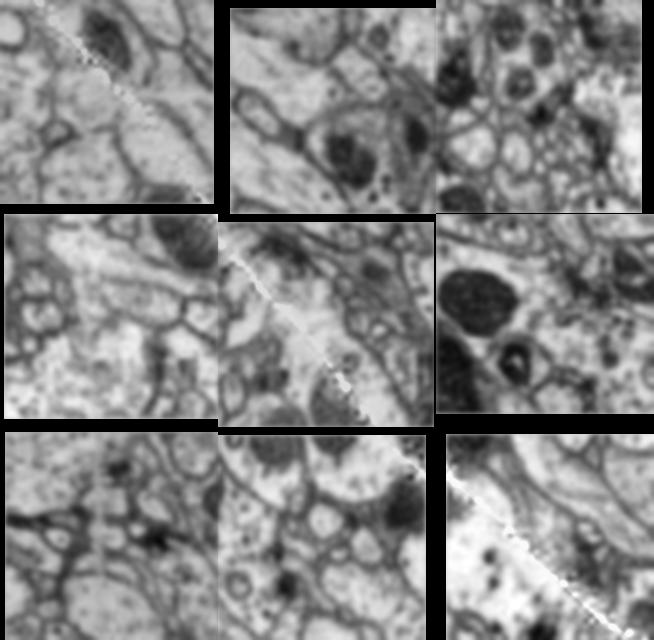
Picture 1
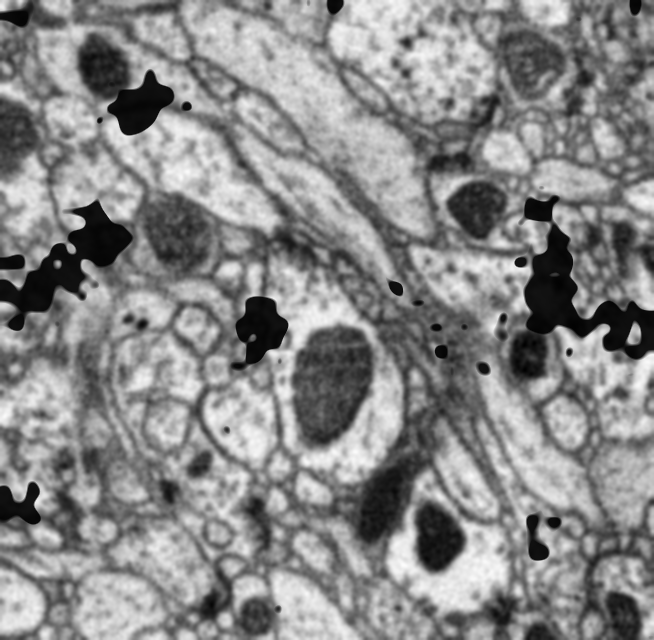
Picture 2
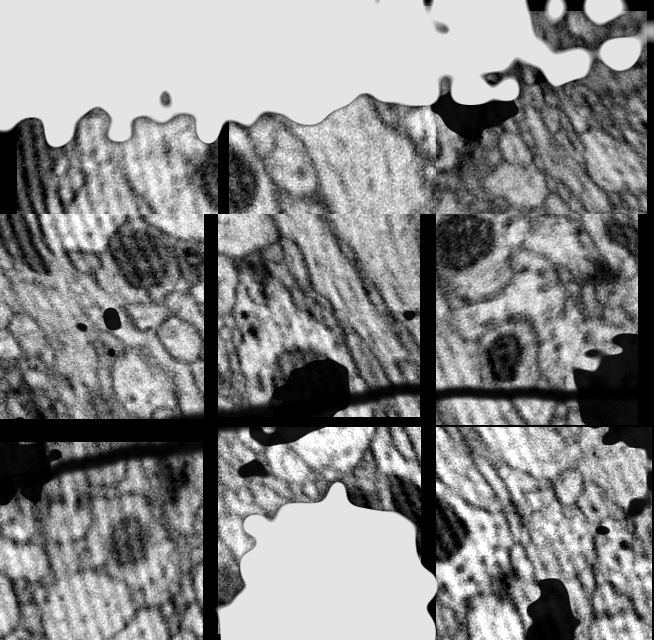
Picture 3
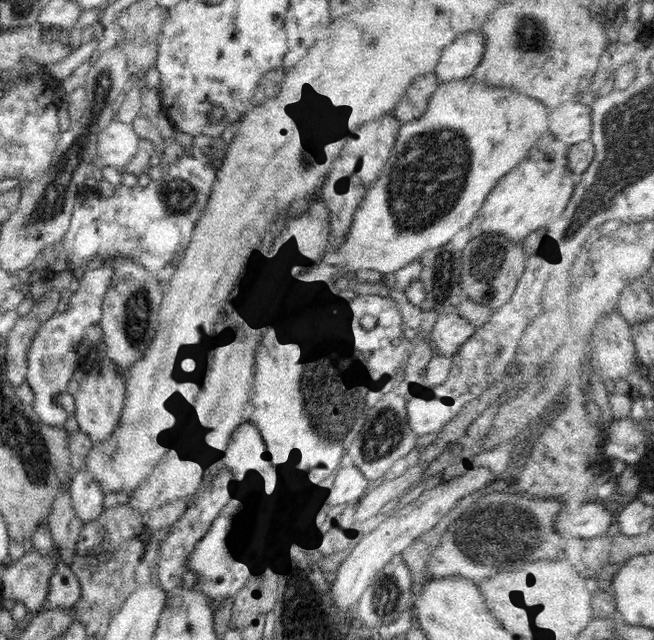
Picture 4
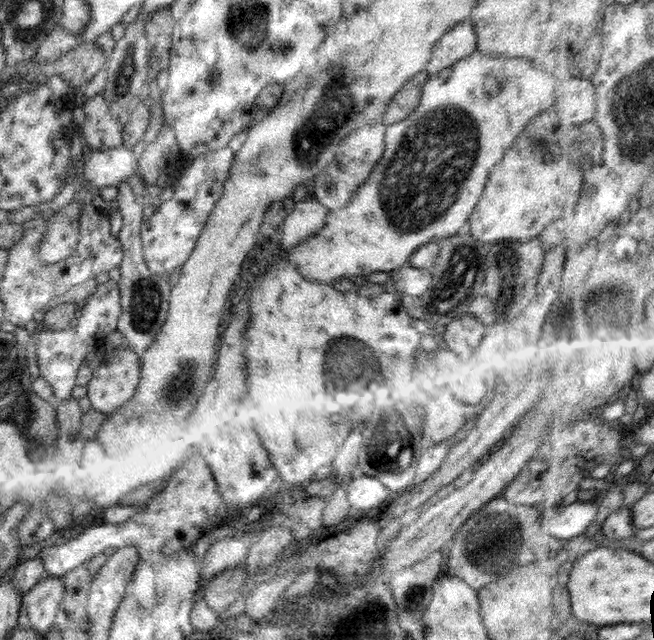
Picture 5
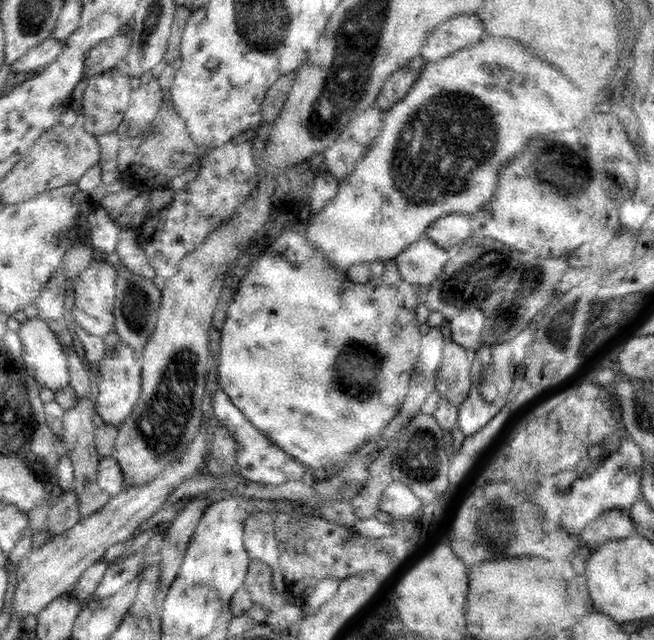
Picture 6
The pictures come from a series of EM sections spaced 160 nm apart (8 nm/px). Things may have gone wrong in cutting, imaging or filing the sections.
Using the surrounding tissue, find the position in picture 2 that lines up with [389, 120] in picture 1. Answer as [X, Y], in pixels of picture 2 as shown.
[380, 128]

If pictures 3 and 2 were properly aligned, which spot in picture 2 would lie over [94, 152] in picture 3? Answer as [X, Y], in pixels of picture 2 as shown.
[72, 129]

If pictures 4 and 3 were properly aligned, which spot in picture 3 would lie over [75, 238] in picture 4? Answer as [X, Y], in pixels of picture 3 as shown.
[583, 254]

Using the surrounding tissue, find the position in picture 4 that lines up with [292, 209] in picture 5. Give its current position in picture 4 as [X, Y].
[296, 205]

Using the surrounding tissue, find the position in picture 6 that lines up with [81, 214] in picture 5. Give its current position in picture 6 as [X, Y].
[58, 195]

